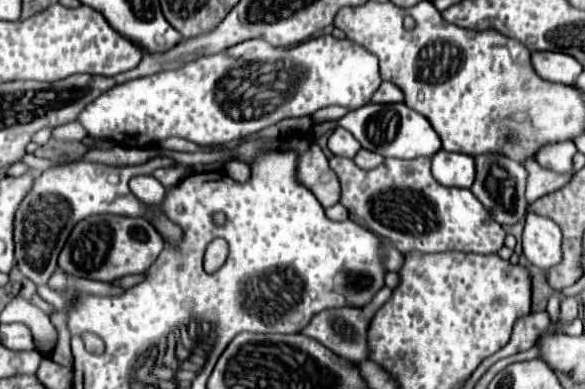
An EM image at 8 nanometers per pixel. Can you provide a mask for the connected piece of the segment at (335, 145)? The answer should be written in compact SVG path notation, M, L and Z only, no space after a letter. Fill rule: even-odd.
M337 127L329 137L329 151L333 155L341 155L341 157L353 159L359 149L361 149L361 143L347 129Z

